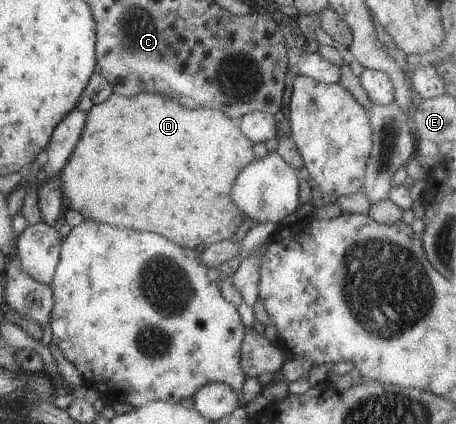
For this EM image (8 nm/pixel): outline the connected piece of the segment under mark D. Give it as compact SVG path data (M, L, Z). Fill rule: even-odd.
M143 92L130 98L111 94L106 101L94 104L87 112L84 132L72 156L68 159L68 164L60 172L63 197L66 197L70 209L82 214L84 219L140 232L153 232L170 239L182 248L201 250L214 243L235 238L238 228L245 221L246 215L232 203L230 197L238 173L256 159L253 148L254 144L250 142L250 139L244 137L237 121L228 118L222 111L211 108L190 109L165 96L149 92Z

